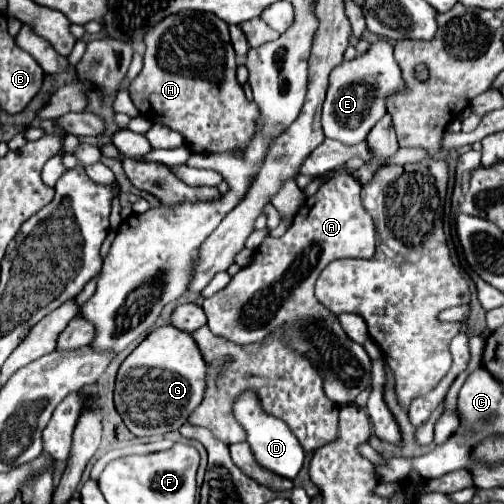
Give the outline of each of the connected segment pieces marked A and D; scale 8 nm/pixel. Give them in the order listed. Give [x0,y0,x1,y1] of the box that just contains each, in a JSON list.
[[203,175,375,405],[233,389,305,479]]

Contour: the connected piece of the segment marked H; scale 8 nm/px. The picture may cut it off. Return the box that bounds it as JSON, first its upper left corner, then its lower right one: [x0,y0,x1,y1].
[129,11,259,153]

